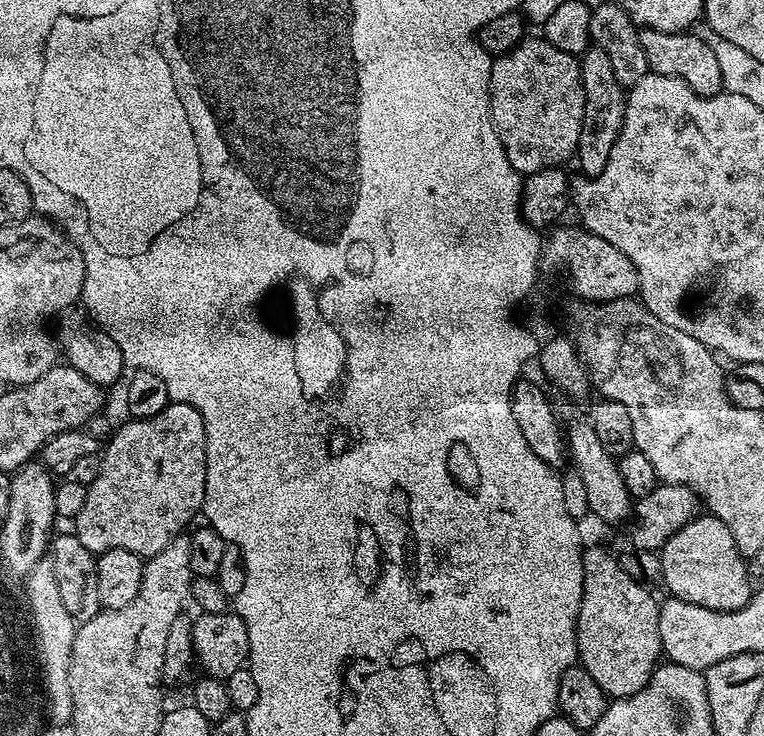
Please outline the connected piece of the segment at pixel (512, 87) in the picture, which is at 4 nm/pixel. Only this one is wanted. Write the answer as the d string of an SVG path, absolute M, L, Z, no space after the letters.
M525 38L521 40L517 48L507 52L505 56L497 56L493 59L492 77L488 83L488 98L492 106L492 125L502 142L502 150L506 150L506 158L510 162L510 166L514 166L516 172L529 176L538 170L559 168L567 165L567 160L571 161L575 157L576 147L578 146L578 134L582 134L582 118L584 117L584 107L586 106L586 98L582 90L580 62L577 57L566 54L566 50L558 50L558 46L550 46L550 42L546 42L543 38L536 38L536 40Z

